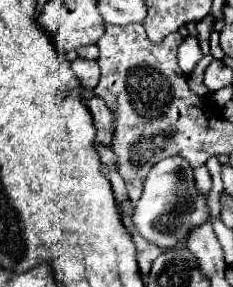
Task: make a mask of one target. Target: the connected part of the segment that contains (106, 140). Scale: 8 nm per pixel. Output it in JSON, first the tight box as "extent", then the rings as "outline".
{"extent":[85,97,113,147],"outline":[[[99,97],[87,99],[85,105],[87,105],[87,109],[93,115],[93,123],[95,123],[95,129],[97,129],[95,139],[109,147],[111,145],[111,137],[113,137],[113,113],[111,113],[111,109]]]}

